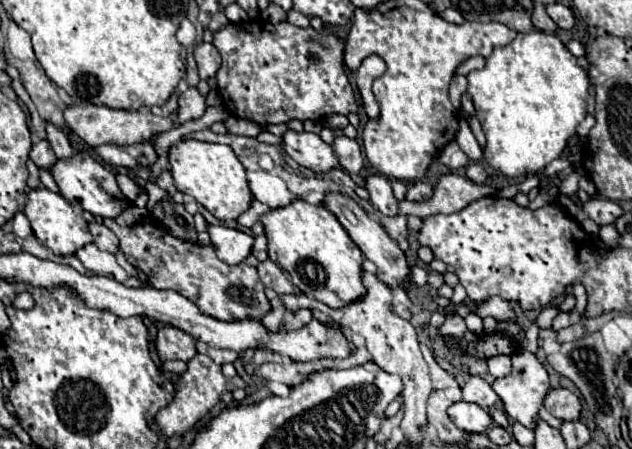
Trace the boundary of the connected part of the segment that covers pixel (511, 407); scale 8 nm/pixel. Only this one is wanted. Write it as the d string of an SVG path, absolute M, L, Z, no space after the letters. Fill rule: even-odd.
M517 348L511 354L511 374L503 376L499 380L493 382L493 390L497 392L497 396L501 398L507 416L511 416L515 422L535 430L537 420L539 420L539 408L543 406L545 396L549 394L551 386L549 386L549 376L547 370L543 368L543 364L535 358L533 352L525 350L525 348Z

